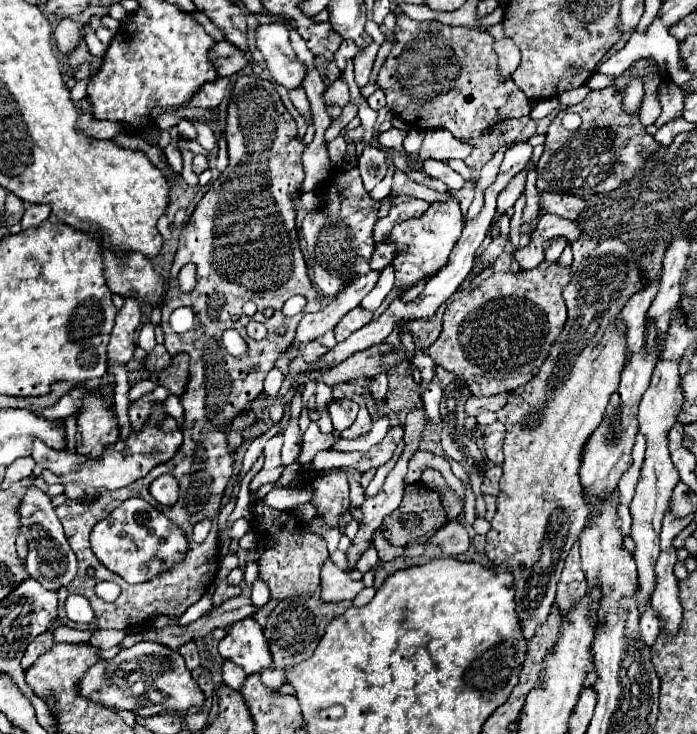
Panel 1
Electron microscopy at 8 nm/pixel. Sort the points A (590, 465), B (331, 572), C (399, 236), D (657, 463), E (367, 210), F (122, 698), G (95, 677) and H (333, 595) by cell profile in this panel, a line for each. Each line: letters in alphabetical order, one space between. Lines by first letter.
A
B H
C
D
E
F G

